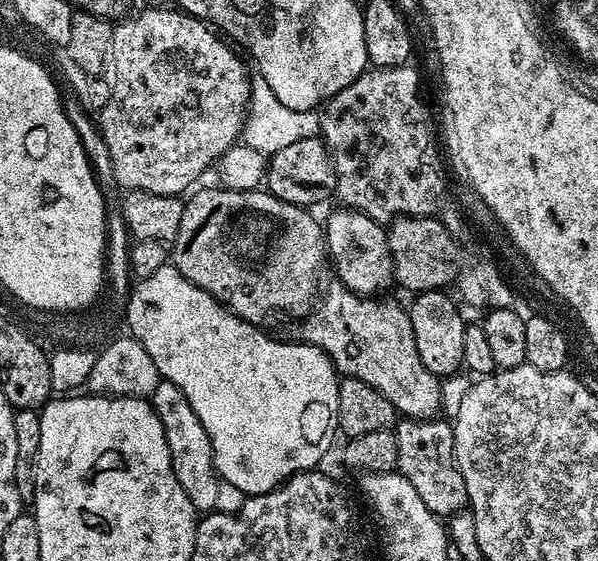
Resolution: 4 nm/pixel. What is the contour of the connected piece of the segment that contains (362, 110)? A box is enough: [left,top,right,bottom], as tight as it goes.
[320,65,442,225]

